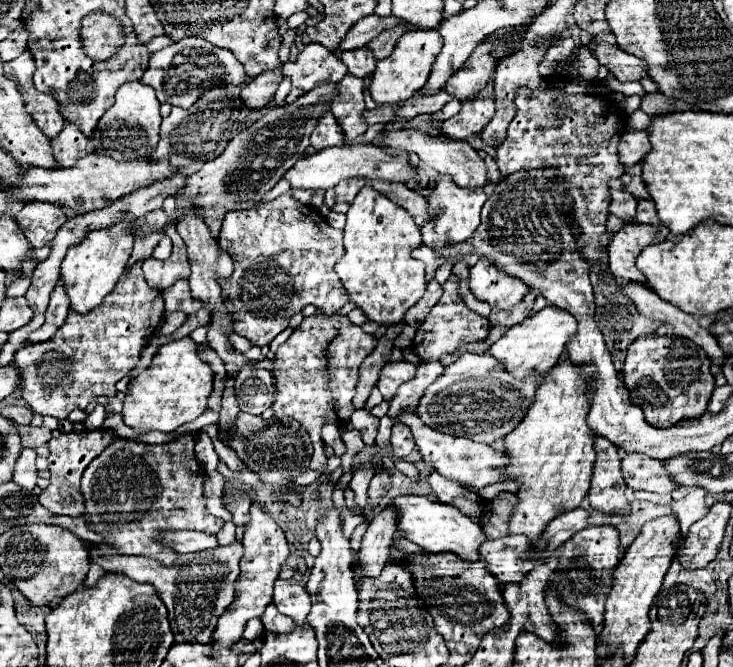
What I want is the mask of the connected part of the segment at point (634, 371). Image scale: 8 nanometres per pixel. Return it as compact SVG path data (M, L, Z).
M638 337L628 345L624 361L624 385L630 391L630 403L644 411L652 427L672 427L684 419L698 419L706 413L714 391L714 375L704 349L684 337Z

